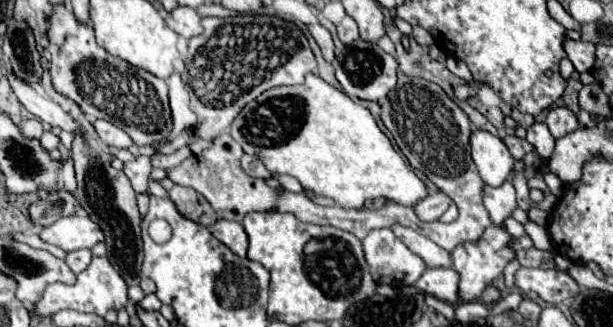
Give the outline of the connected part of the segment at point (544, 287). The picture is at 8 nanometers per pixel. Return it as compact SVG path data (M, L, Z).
M520 268L516 272L516 286L522 292L534 290L548 304L560 304L578 294L578 284L572 276L544 268Z

